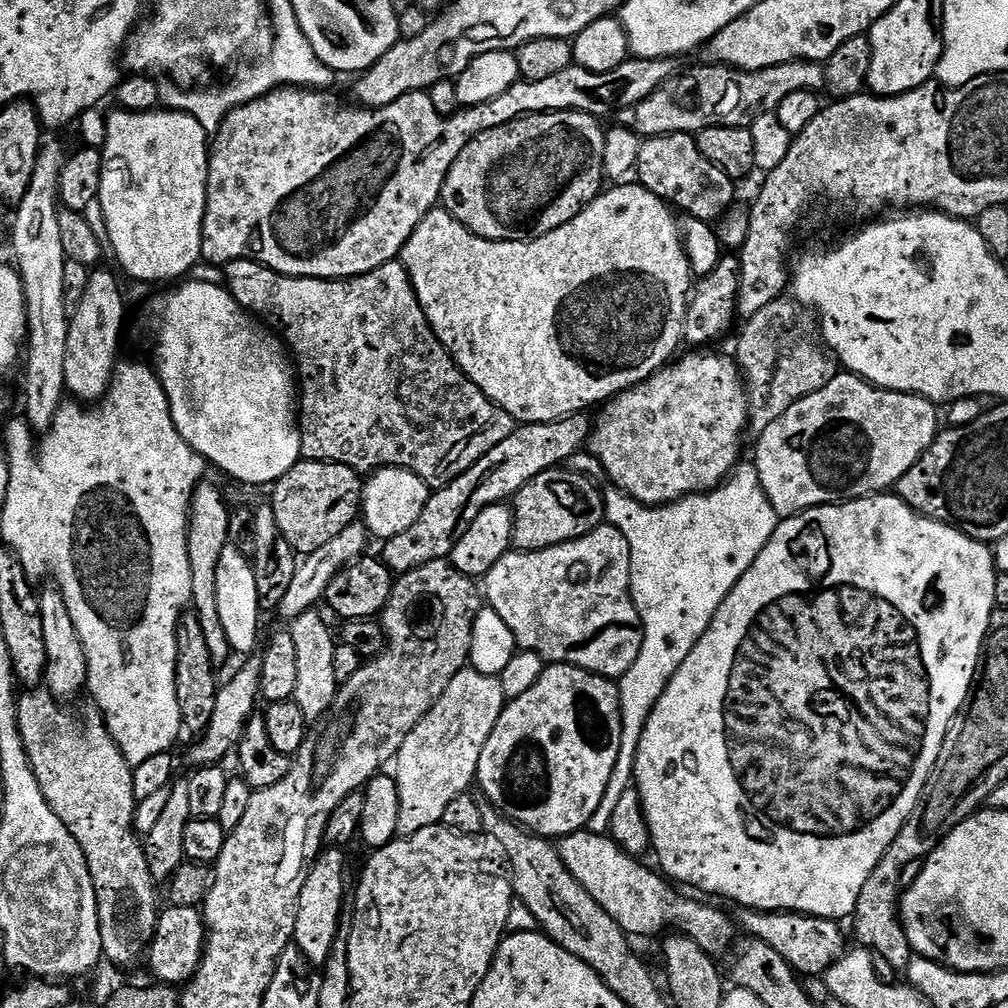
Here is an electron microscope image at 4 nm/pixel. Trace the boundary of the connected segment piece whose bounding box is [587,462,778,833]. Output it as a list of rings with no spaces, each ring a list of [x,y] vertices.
[[[741,463],[732,475],[710,492],[701,492],[676,500],[663,506],[649,506],[630,498],[615,486],[603,489],[604,514],[607,523],[613,524],[630,542],[630,594],[634,606],[640,615],[640,625],[644,628],[642,650],[638,650],[638,658],[626,675],[619,677],[620,717],[622,718],[622,746],[618,750],[618,762],[614,766],[614,774],[610,774],[610,782],[606,786],[606,794],[602,798],[598,810],[594,810],[594,818],[590,818],[587,829],[591,832],[607,833],[611,826],[614,809],[621,801],[622,794],[633,783],[634,758],[638,742],[642,738],[642,730],[670,678],[686,662],[686,654],[694,650],[698,638],[712,625],[714,614],[722,602],[734,590],[734,586],[754,566],[754,558],[762,554],[766,542],[774,534],[778,517],[774,506],[770,506],[770,498],[766,498],[766,490],[762,490],[762,482],[758,478],[755,463]]]

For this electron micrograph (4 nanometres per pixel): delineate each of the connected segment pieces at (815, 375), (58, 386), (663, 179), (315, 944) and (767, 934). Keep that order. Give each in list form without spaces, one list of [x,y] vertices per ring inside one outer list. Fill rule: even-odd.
[[[795,299],[772,300],[770,306],[762,306],[758,314],[747,317],[744,333],[736,344],[735,363],[748,389],[748,418],[751,431],[759,434],[770,426],[794,402],[822,390],[838,374],[835,359],[819,343],[812,341],[810,333],[804,329],[800,317],[801,305]]]
[[[52,140],[41,147],[40,152],[37,154],[37,162],[34,166],[33,177],[30,178],[29,188],[26,190],[25,197],[22,198],[20,204],[15,205],[14,212],[16,212],[16,221],[11,221],[10,224],[10,251],[16,255],[16,261],[14,261],[15,267],[18,269],[20,274],[20,280],[24,283],[24,297],[28,303],[28,338],[26,341],[26,359],[23,361],[22,369],[24,368],[24,412],[23,415],[26,417],[29,427],[33,433],[43,434],[51,428],[54,418],[58,414],[61,404],[65,403],[66,400],[66,389],[64,383],[66,382],[66,338],[68,337],[68,322],[70,315],[67,312],[66,302],[63,300],[65,294],[65,267],[67,259],[64,251],[62,250],[62,233],[61,228],[58,227],[58,218],[62,211],[62,205],[60,202],[60,175],[64,169],[64,162],[66,159],[66,151],[59,144],[58,141]]]
[[[675,132],[645,139],[639,148],[635,175],[644,188],[660,200],[684,210],[688,216],[708,223],[716,221],[730,206],[736,194],[735,181],[718,170],[698,149],[695,137]],[[679,207],[679,208],[678,208]]]
[[[328,846],[317,856],[316,861],[312,863],[312,868],[308,872],[306,882],[302,886],[302,894],[298,898],[296,907],[296,921],[294,922],[294,934],[292,935],[294,943],[306,958],[310,958],[313,966],[323,966],[326,958],[330,958],[330,950],[334,946],[336,937],[341,935],[340,915],[344,912],[344,895],[349,895],[350,884],[348,888],[348,860],[343,856],[341,849],[336,846]]]
[[[757,908],[739,909],[734,920],[749,937],[762,942],[782,954],[782,958],[801,977],[823,977],[834,962],[838,962],[846,951],[844,932],[841,925],[834,920],[821,916],[806,916],[803,912],[760,912]]]

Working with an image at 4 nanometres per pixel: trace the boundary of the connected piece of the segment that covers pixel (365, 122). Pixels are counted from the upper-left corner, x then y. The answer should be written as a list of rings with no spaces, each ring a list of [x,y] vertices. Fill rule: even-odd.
[[[629,58],[622,66],[605,72],[591,72],[585,68],[575,66],[562,70],[559,74],[553,74],[550,78],[542,78],[542,82],[518,82],[506,90],[506,94],[498,94],[490,102],[473,104],[446,117],[440,116],[438,110],[434,110],[434,102],[430,102],[427,91],[413,92],[410,96],[398,98],[390,106],[381,108],[340,108],[340,104],[328,90],[313,90],[311,88],[276,88],[252,100],[248,104],[239,104],[229,112],[228,117],[220,124],[220,129],[215,132],[214,139],[210,144],[208,157],[208,197],[206,198],[206,214],[204,215],[204,237],[202,238],[201,257],[209,265],[226,266],[232,260],[256,260],[259,264],[265,264],[270,270],[280,272],[284,276],[309,276],[315,280],[346,280],[349,276],[361,276],[378,266],[390,263],[403,253],[406,242],[414,234],[414,230],[426,218],[426,214],[437,207],[441,199],[446,174],[450,166],[462,154],[462,150],[472,141],[475,136],[486,130],[494,130],[498,126],[506,126],[506,122],[514,122],[523,116],[533,116],[539,112],[585,112],[597,118],[605,118],[611,114],[619,114],[623,108],[634,106],[642,102],[654,90],[658,90],[672,79],[674,75],[673,61],[667,60],[641,60]]]

